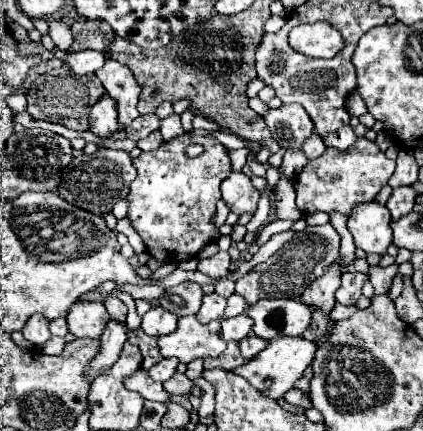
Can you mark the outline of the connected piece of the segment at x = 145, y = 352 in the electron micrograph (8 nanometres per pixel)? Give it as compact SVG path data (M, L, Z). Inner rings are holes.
M138 328L138 330L134 330L134 332L128 334L128 340L140 348L140 354L144 358L144 362L142 362L144 370L150 370L150 366L154 366L154 362L162 360L160 348L156 344L158 337L148 336L148 334L142 332L142 328Z

